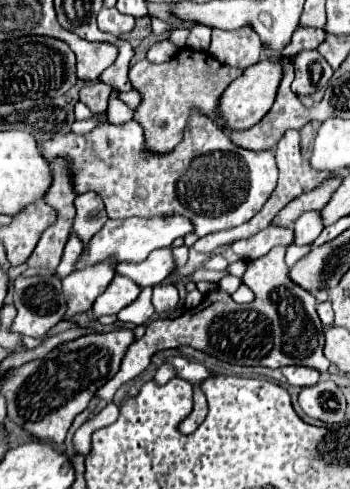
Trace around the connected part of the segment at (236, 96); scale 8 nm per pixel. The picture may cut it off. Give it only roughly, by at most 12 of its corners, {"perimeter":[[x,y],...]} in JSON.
{"perimeter":[[261,59],[221,97],[227,127],[249,129],[271,109],[283,61]]}

